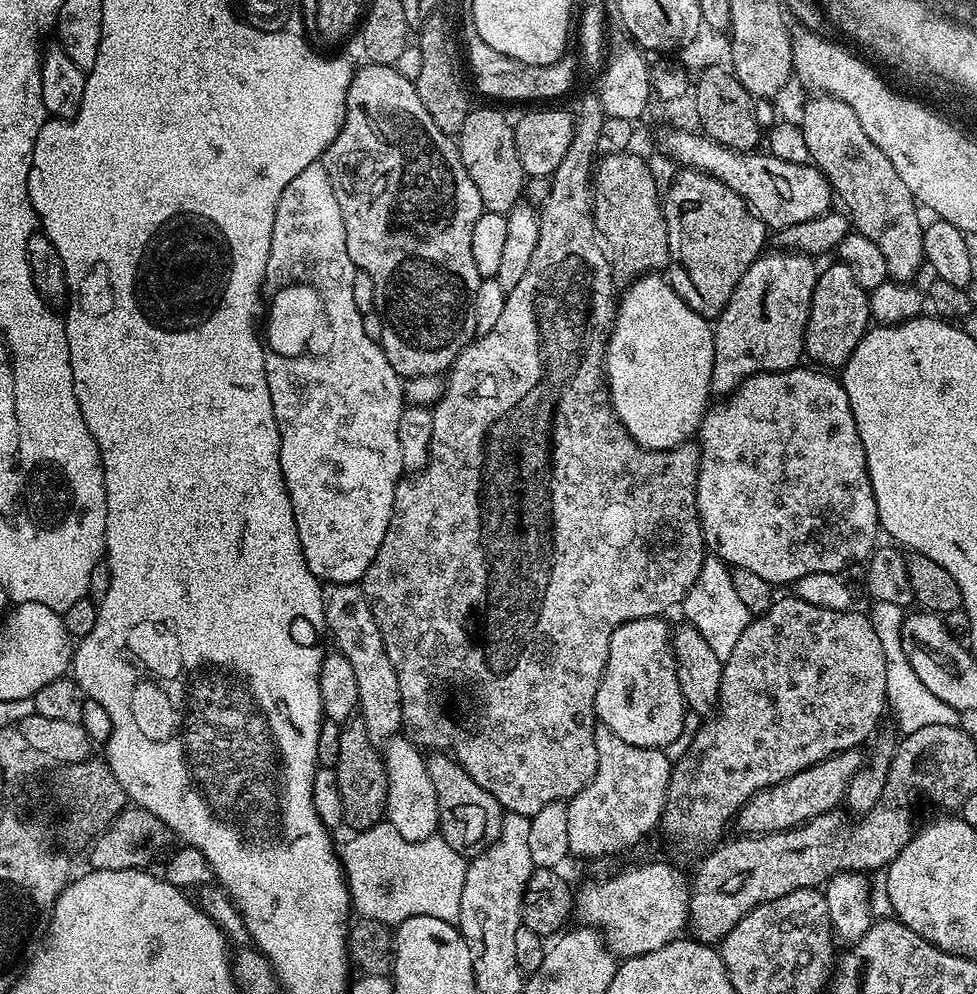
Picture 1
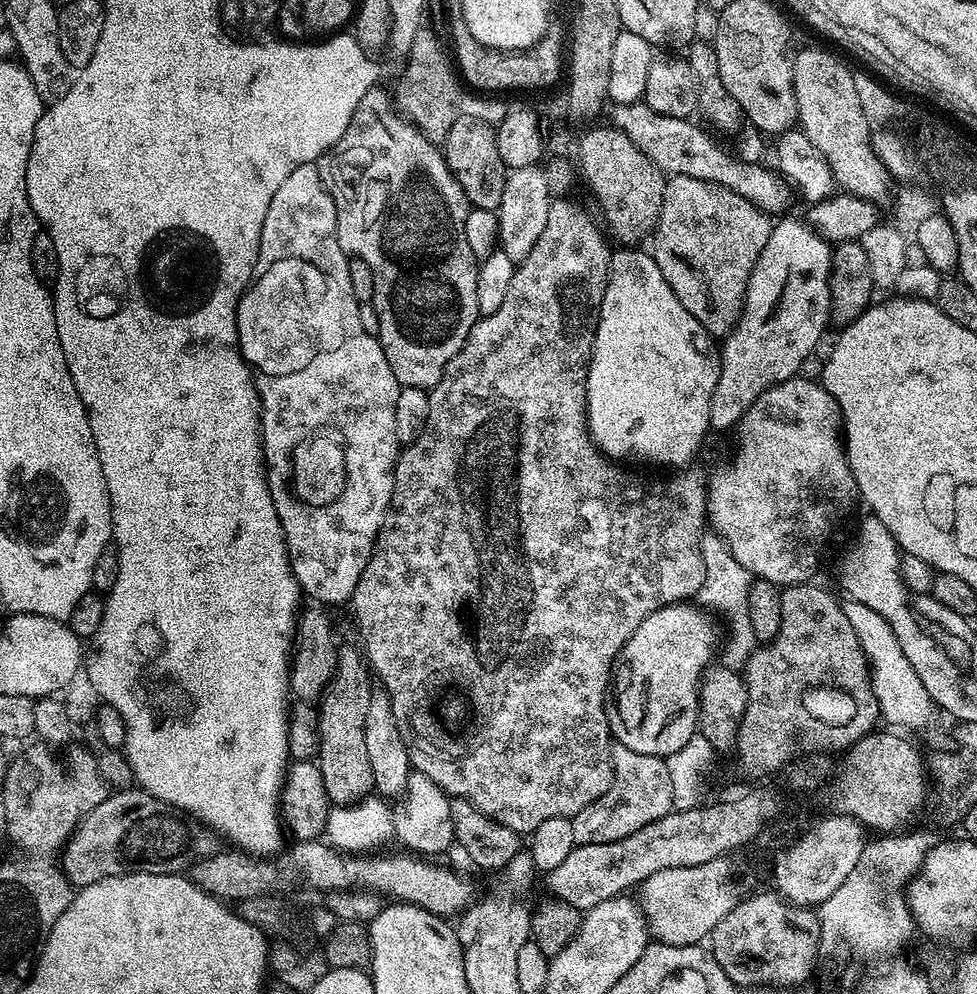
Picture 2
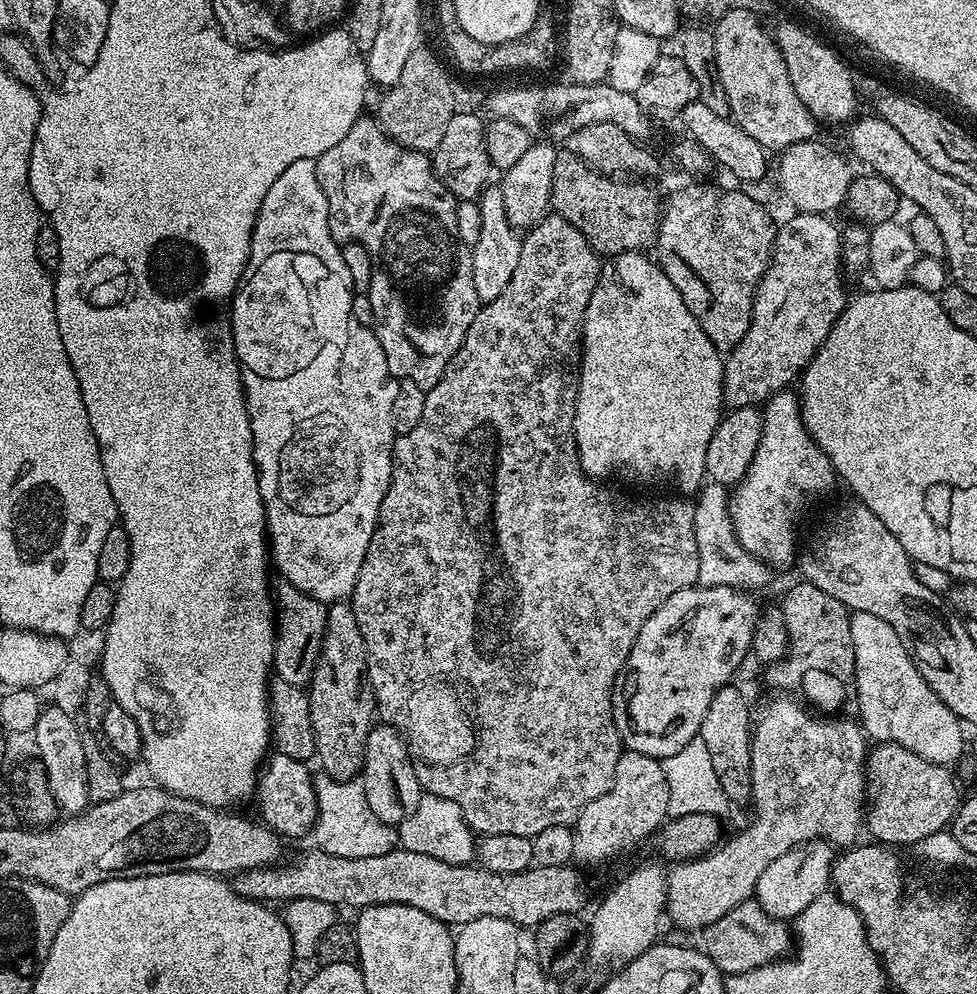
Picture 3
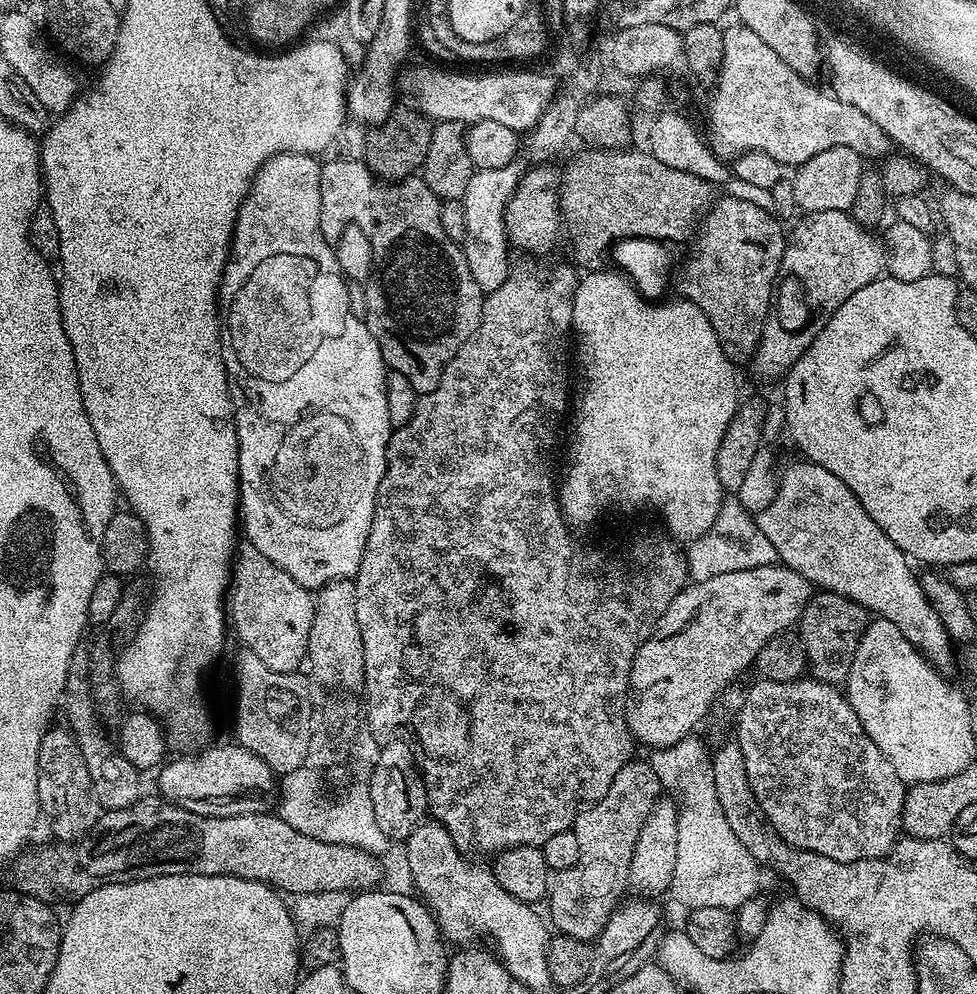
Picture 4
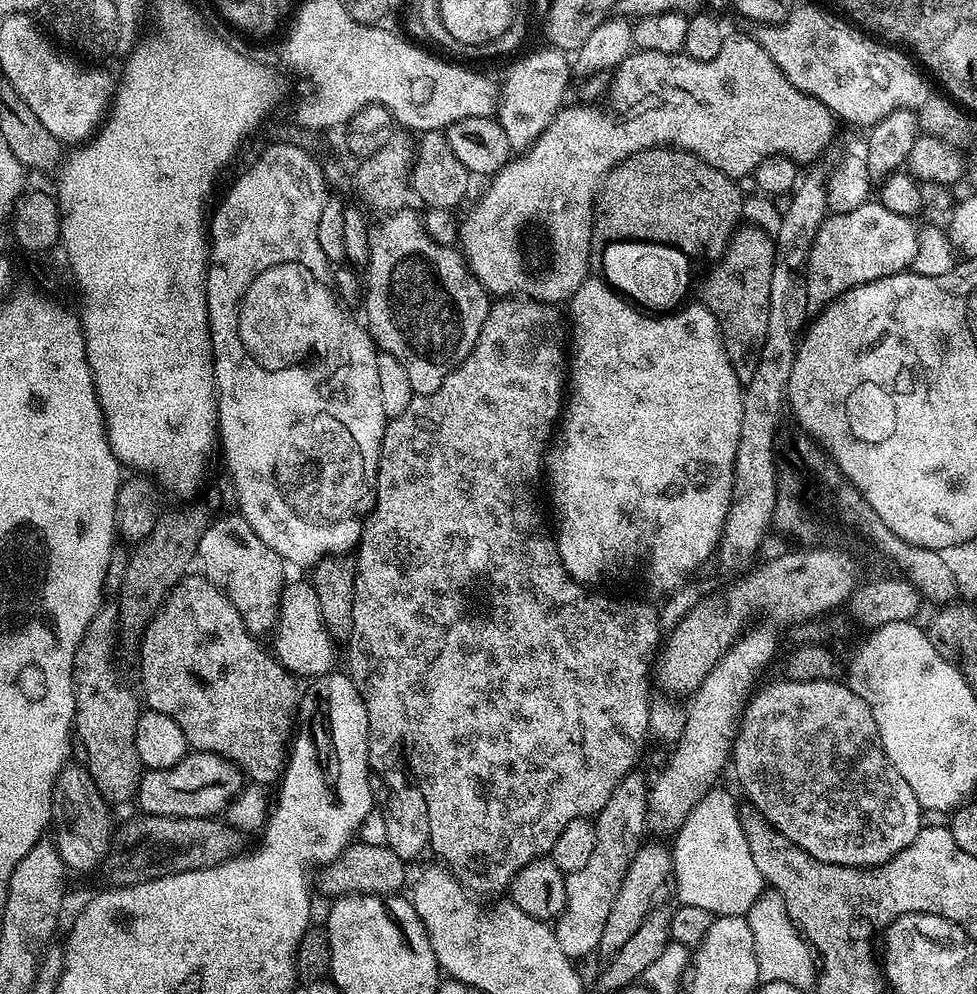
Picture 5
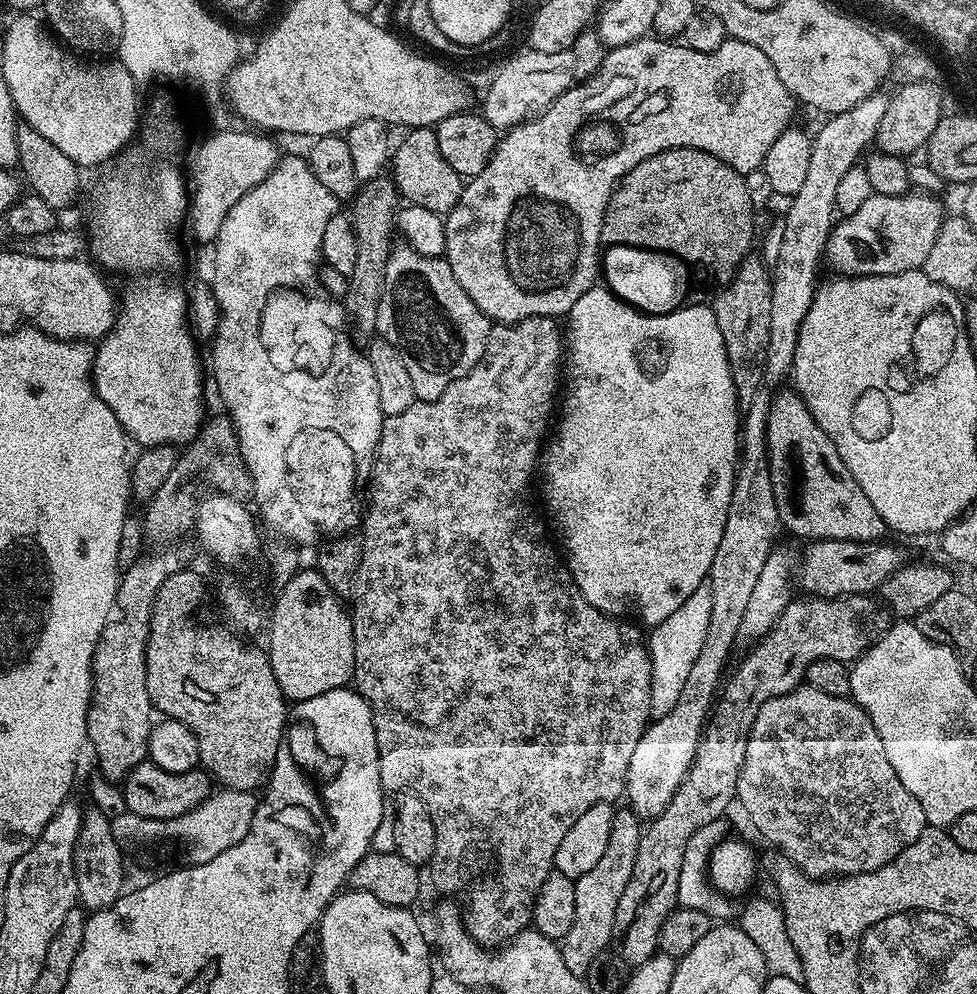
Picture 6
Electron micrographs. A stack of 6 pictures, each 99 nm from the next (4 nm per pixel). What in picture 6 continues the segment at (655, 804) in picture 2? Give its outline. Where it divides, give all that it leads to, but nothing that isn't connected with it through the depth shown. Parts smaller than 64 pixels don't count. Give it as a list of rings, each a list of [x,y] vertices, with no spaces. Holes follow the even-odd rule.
[[[631,810],[617,811],[610,826],[610,840],[606,842],[606,850],[602,858],[586,874],[576,879],[574,890],[574,926],[566,938],[559,941],[560,953],[566,962],[570,974],[584,978],[590,970],[590,962],[594,958],[605,955],[608,942],[612,934],[617,931],[615,926],[615,911],[621,899],[622,890],[630,879],[634,869],[634,860],[637,857],[640,845],[642,822],[637,819]]]

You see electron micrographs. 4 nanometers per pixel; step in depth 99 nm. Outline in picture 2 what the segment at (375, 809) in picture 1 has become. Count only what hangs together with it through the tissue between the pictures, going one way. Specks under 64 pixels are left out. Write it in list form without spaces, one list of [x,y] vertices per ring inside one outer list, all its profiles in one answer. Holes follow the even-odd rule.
[[[346,646],[340,648],[336,677],[318,704],[320,754],[318,763],[326,781],[326,794],[333,805],[356,805],[373,795],[376,783],[366,751],[366,706],[374,691],[374,678],[365,657]],[[357,652],[357,653],[356,653]]]

